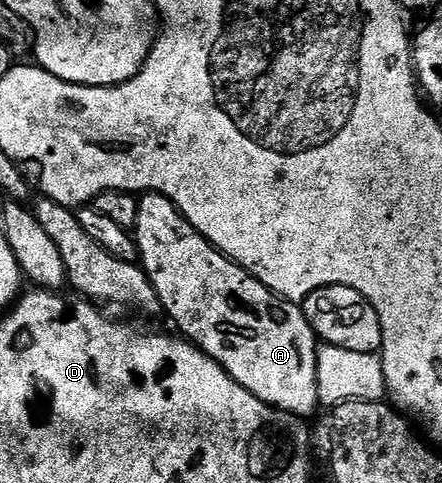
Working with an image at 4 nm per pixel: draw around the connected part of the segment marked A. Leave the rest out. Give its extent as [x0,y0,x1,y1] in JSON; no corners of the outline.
[133,192,320,418]

